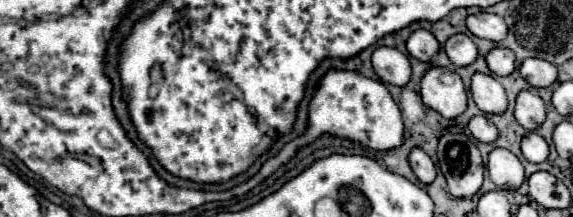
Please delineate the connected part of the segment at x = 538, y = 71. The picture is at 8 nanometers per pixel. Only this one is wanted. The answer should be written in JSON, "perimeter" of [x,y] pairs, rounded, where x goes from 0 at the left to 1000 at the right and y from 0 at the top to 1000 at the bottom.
{"perimeter":[[[920,267],[913,276],[906,332],[934,406],[958,406],[962,387],[972,378],[972,313],[955,276]]]}

